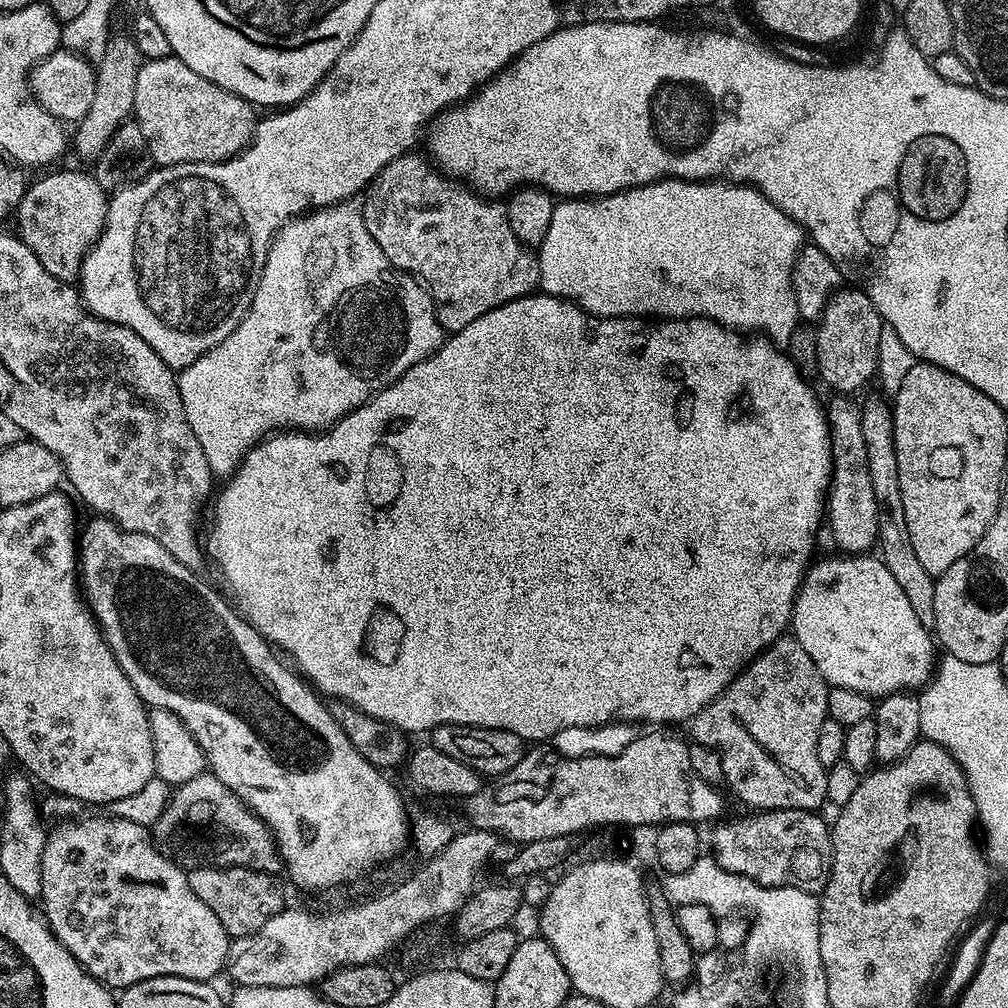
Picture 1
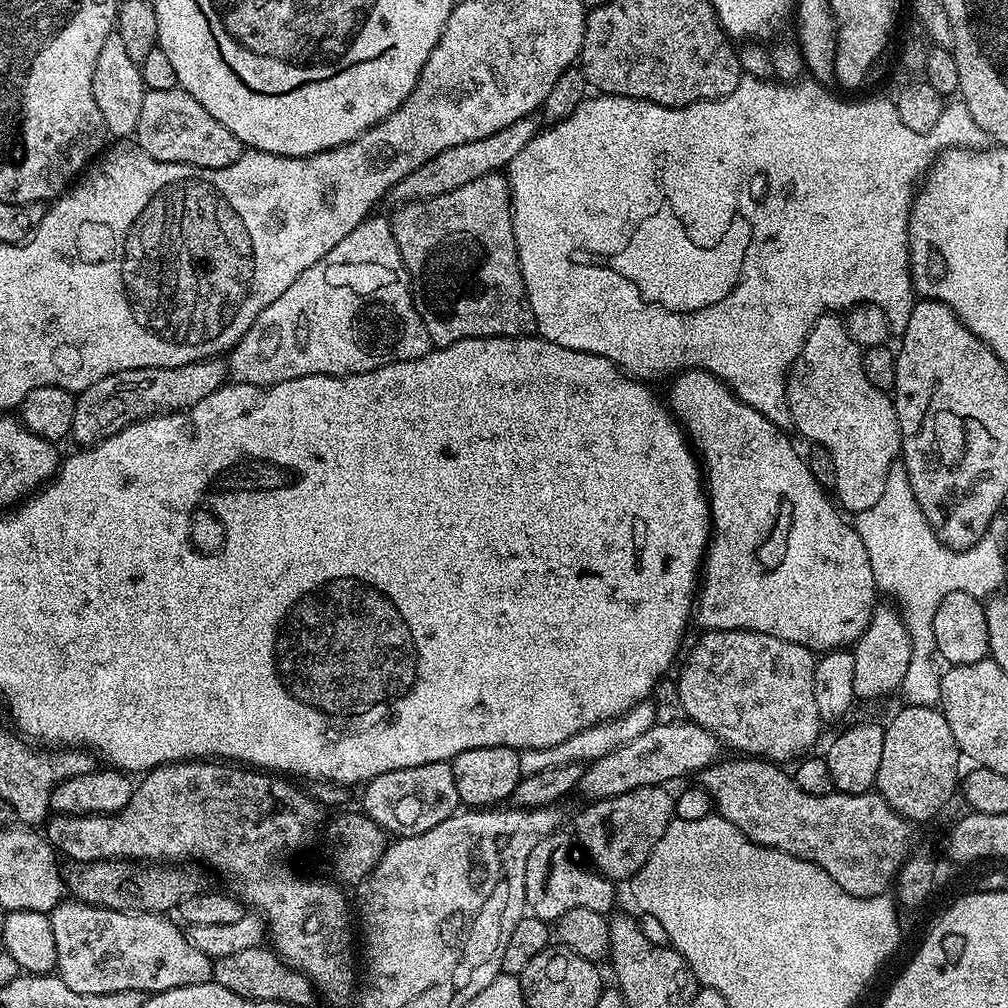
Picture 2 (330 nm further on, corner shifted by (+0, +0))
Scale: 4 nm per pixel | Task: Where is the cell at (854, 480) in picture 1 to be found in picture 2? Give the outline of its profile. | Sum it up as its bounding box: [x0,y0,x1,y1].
[788,314,901,514]

